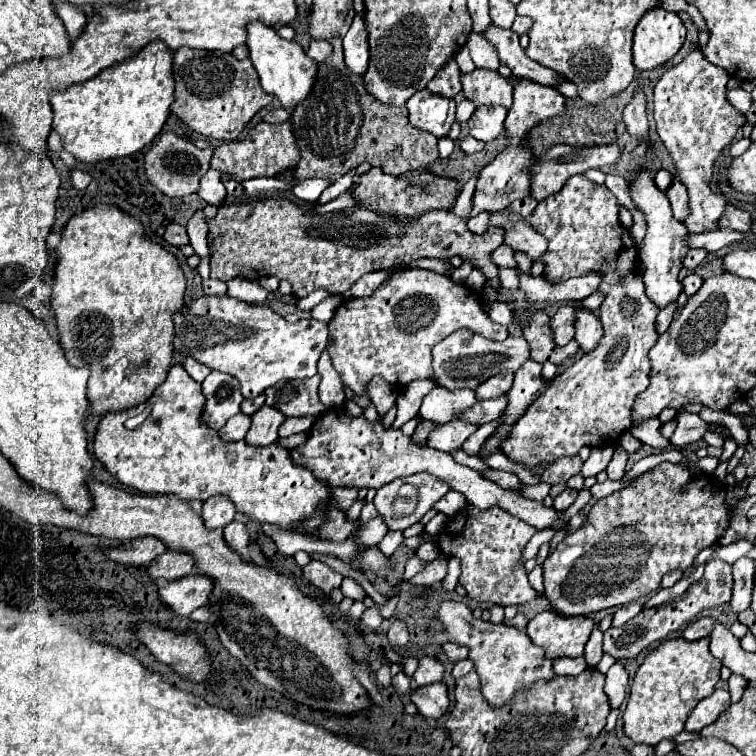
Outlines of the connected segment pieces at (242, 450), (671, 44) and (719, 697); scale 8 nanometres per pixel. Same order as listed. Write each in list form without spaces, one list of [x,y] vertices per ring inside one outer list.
[[[173,366],[167,374],[167,382],[163,382],[151,396],[153,412],[149,414],[147,422],[137,430],[127,430],[125,414],[127,412],[111,412],[107,414],[97,428],[93,440],[93,452],[97,460],[107,468],[111,476],[115,476],[121,484],[141,490],[145,494],[175,494],[181,500],[207,500],[211,496],[223,494],[227,496],[239,514],[255,518],[259,522],[277,524],[283,530],[291,530],[293,522],[299,518],[311,516],[317,508],[323,512],[323,504],[329,502],[329,486],[325,482],[317,482],[315,476],[307,468],[299,468],[293,464],[291,454],[287,448],[279,444],[269,446],[249,446],[241,442],[223,442],[217,430],[211,430],[201,420],[203,412],[203,394],[201,384],[191,380],[183,366]]]
[[[663,8],[649,10],[635,28],[633,64],[639,72],[653,70],[673,58],[685,42],[681,18]]]
[[[715,690],[711,696],[703,698],[695,706],[695,712],[691,712],[685,722],[685,730],[687,732],[701,732],[705,726],[713,724],[729,706],[731,706],[729,690]]]

